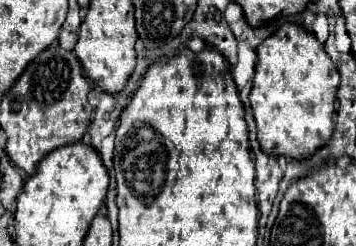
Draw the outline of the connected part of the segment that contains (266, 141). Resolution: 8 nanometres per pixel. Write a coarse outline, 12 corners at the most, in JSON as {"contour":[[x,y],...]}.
{"contour":[[283,24],[257,48],[249,94],[271,156],[333,134],[339,72],[313,32]]}

